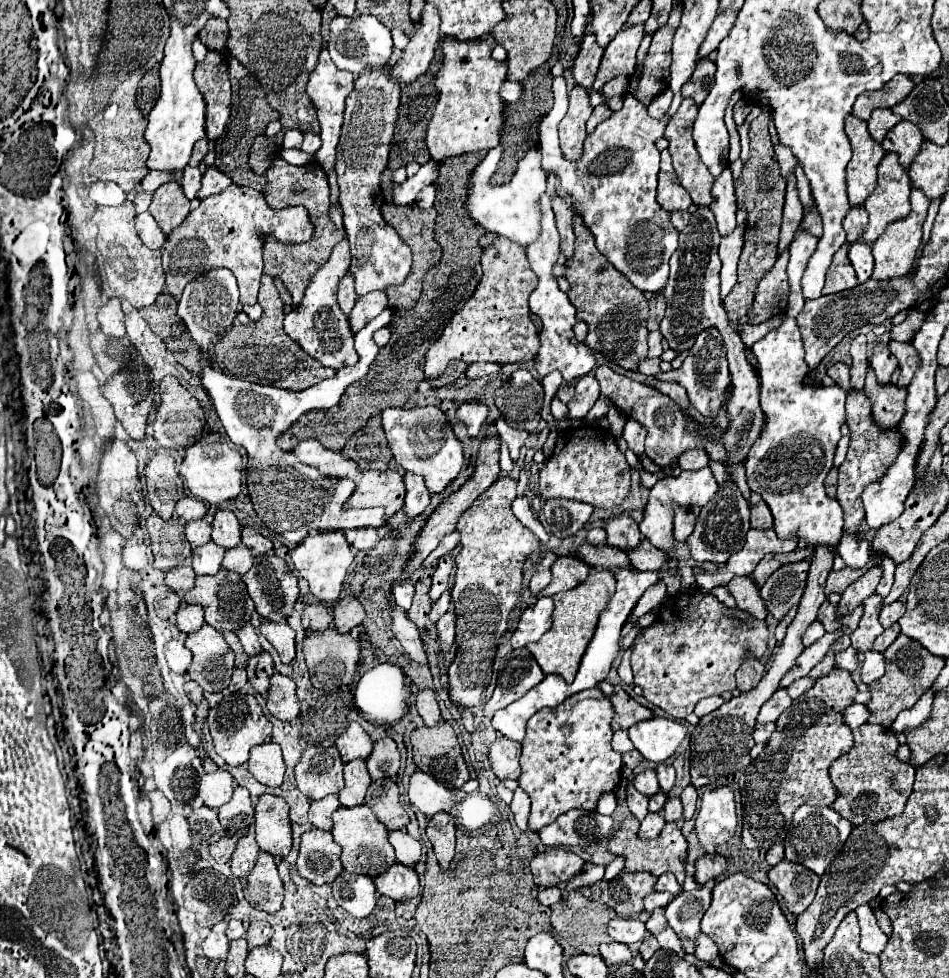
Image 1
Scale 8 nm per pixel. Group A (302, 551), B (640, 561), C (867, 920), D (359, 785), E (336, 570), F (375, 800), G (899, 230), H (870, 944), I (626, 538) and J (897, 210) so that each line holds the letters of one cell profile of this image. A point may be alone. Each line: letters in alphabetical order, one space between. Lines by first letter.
A E
B
C H
D
F
G
I
J

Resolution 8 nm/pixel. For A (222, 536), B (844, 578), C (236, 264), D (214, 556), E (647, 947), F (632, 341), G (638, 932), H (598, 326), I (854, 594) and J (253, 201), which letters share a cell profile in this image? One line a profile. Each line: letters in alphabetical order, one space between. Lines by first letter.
A
B
C J
D
E
F H
G
I

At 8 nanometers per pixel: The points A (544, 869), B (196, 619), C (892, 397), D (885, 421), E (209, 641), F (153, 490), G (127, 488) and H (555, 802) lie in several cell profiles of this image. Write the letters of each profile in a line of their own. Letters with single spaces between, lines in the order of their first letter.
A
B
C D
E
F
G
H

